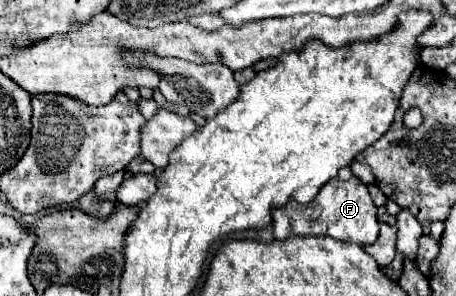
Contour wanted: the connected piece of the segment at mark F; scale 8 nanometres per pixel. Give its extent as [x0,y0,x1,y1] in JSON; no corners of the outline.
[274,168,378,246]

